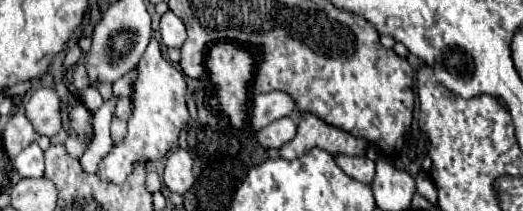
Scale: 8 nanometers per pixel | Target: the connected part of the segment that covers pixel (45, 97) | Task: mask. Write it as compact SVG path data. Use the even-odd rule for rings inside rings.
M41 87L31 93L31 99L25 105L25 115L39 135L53 137L61 129L59 109L61 109L59 95L49 87Z

